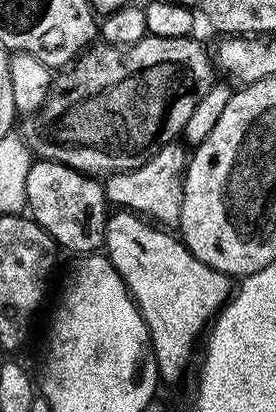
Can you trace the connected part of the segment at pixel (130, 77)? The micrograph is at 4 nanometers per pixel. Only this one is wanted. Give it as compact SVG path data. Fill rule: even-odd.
M147 34L131 46L113 46L95 41L73 63L53 79L44 104L20 122L20 137L35 159L59 162L81 174L109 176L144 165L164 144L175 141L185 131L196 104L215 85L216 62L197 42L197 37L169 38Z

